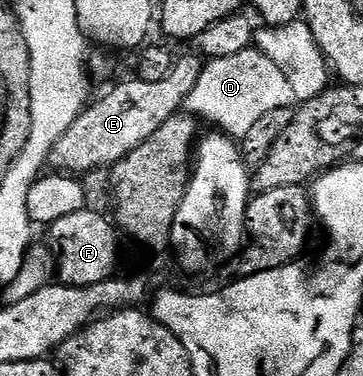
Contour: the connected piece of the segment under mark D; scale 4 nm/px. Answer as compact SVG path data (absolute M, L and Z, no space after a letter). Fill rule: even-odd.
M250 48L232 57L208 61L183 108L198 119L205 118L215 123L231 139L242 140L259 118L271 110L292 107L295 103L295 95L285 74L265 58L263 52Z

